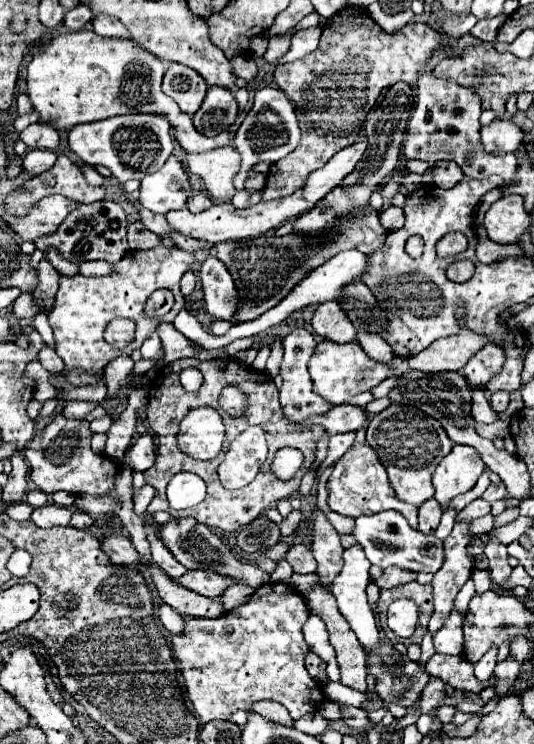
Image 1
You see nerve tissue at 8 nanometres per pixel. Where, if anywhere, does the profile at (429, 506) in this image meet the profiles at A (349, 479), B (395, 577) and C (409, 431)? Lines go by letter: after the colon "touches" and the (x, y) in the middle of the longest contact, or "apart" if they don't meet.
A: touches (417, 517)
B: apart
C: touches (425, 501)

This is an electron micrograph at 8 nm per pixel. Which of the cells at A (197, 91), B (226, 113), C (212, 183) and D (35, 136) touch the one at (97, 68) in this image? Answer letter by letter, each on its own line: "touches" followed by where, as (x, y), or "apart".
A: touches (169, 96)
B: touches (203, 133)
C: touches (210, 149)
D: touches (49, 125)

